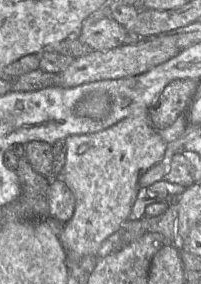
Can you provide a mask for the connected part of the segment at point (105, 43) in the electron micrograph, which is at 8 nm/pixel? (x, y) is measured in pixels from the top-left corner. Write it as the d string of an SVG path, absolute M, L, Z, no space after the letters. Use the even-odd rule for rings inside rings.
M105 17L90 25L85 25L84 21L78 39L93 50L106 51L125 44L127 33L118 21Z

